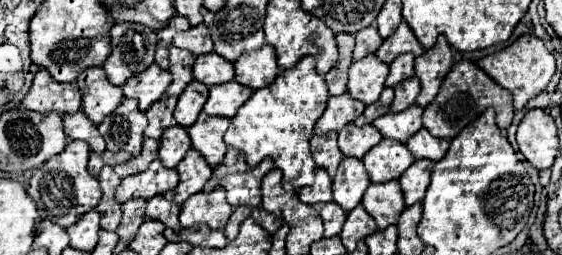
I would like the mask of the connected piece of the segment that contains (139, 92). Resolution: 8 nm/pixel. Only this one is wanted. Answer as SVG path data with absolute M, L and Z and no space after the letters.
M151 64L141 74L131 76L123 84L123 92L127 98L135 98L139 102L141 112L147 112L147 108L163 96L169 84L171 84L171 72L159 68L157 64Z

